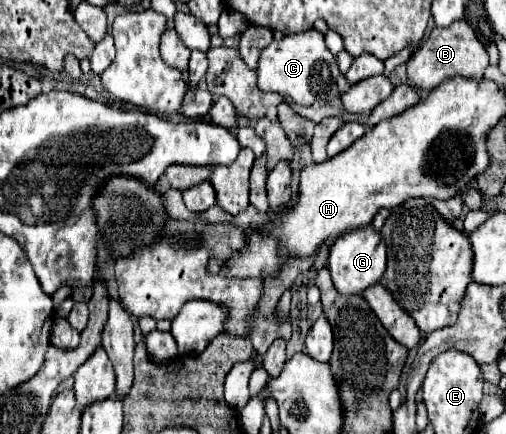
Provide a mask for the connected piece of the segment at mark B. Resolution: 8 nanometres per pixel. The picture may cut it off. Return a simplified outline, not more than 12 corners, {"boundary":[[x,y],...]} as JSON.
{"boundary":[[465,20],[433,28],[407,78],[429,92],[481,80],[489,56]]}

